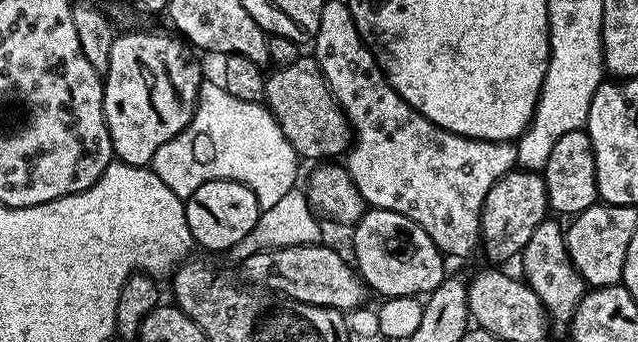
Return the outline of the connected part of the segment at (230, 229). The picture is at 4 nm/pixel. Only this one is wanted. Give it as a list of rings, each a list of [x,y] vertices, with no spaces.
[[[230,179],[207,181],[207,185],[199,185],[199,189],[195,189],[195,193],[184,200],[184,204],[187,229],[191,229],[194,244],[198,248],[206,247],[209,251],[221,253],[228,253],[243,237],[252,233],[263,210],[257,204],[255,193],[251,193],[247,185]]]

